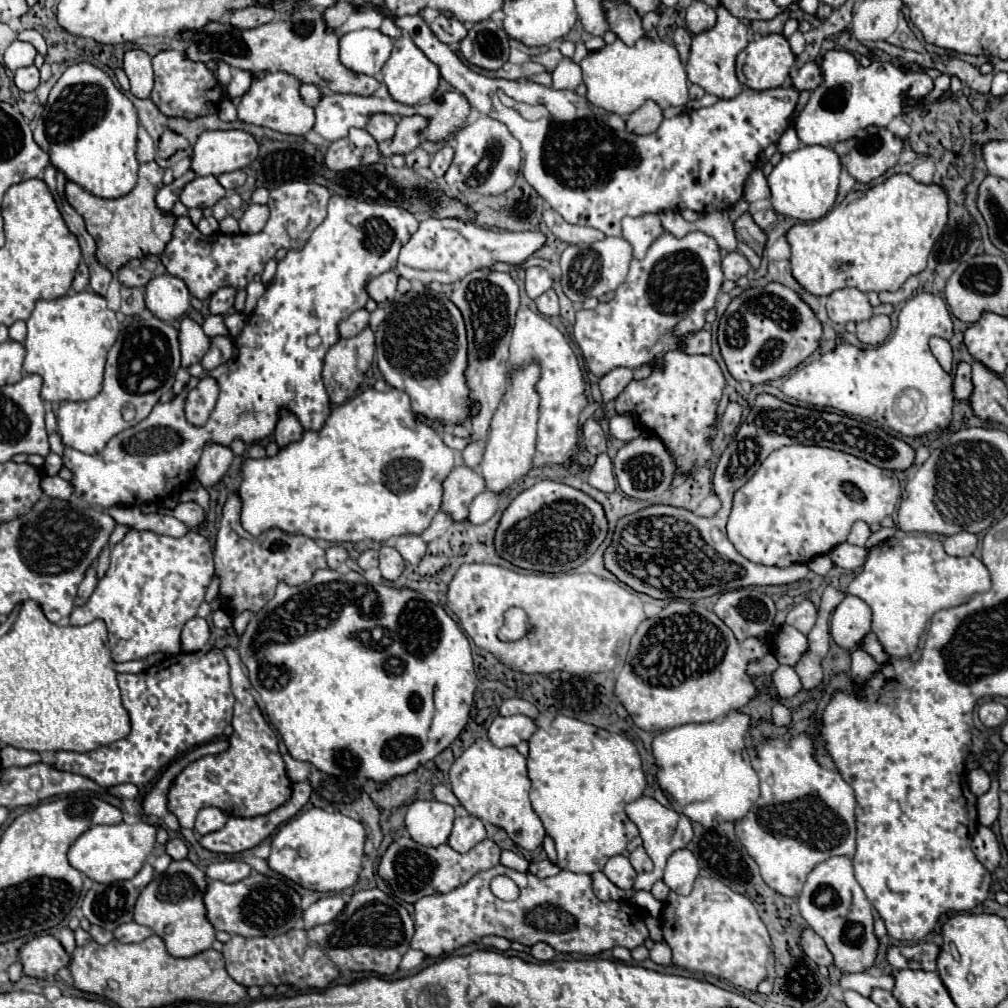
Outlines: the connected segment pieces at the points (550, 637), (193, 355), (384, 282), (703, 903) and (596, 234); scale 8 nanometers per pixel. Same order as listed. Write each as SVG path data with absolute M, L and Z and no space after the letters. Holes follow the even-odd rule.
M466 564L454 574L446 596L448 608L458 616L460 626L476 646L526 674L556 670L572 674L608 672L626 660L630 638L646 620L636 592L576 569L544 574L516 566L510 570L490 564ZM512 606L526 610L532 620L532 636L518 642L500 642L496 632L504 626L504 612Z
M184 318L180 324L180 352L182 352L182 366L188 368L202 360L202 356L210 350L210 338L202 332L202 326L190 318Z
M392 270L384 272L384 274L380 274L380 276L376 276L368 282L368 286L366 286L368 296L372 300L376 300L378 304L386 302L386 300L392 300L394 294L396 294L396 282L398 282L396 272L392 272Z
M698 878L694 884L694 890L688 896L680 896L676 892L670 892L668 900L664 902L660 926L664 932L664 940L672 948L672 954L674 954L672 962L676 966L682 966L682 968L688 968L694 972L714 974L714 976L724 978L724 980L732 982L734 986L740 986L746 990L756 990L762 980L772 982L776 976L772 942L770 942L768 930L766 930L764 922L760 920L752 900L730 890L720 880Z
M546 212L546 222L548 222L548 228L562 240L562 242L568 242L568 244L580 244L580 242L596 242L596 240L602 240L604 234L600 230L594 230L594 228L588 228L588 226L574 226L574 224L568 224L560 214L556 212Z

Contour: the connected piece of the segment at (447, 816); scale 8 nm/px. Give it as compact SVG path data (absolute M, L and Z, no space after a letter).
M435 799L416 800L407 810L405 823L410 838L422 846L440 846L448 840L455 809Z

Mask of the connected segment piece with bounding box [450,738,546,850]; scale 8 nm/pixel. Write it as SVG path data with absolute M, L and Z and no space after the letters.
M476 740L452 764L450 782L454 796L472 816L506 830L510 840L524 850L536 850L538 846L542 846L546 832L540 818L530 806L530 780L526 774L526 758L518 754L516 748L496 748L490 740Z

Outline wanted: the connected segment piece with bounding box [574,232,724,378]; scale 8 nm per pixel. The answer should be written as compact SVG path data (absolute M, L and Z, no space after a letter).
M664 232L658 240L654 240L642 260L632 260L626 282L618 286L616 296L610 302L602 302L596 310L576 312L574 340L578 342L590 372L600 378L618 366L632 370L644 364L652 364L654 368L664 366L662 358L666 356L666 352L680 348L686 334L704 328L706 312L714 308L716 296L722 290L722 282L722 256L714 238L706 236L704 232L690 232L684 238L676 238Z

